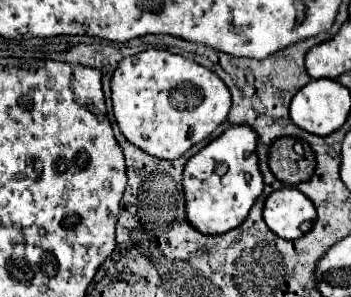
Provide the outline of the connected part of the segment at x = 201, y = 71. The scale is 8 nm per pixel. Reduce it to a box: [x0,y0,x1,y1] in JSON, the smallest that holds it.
[111,48,231,160]

